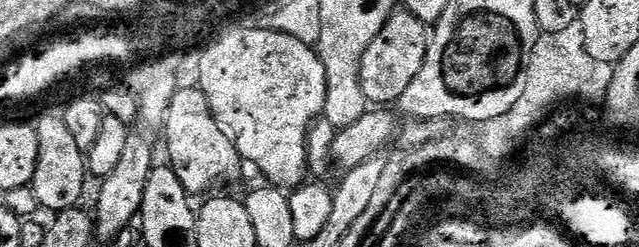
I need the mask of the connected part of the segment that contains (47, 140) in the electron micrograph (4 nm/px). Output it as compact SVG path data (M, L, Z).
M61 114L46 115L36 123L38 140L40 141L40 157L36 165L32 184L39 208L50 210L50 213L67 211L70 207L79 206L83 201L82 190L88 180L88 159L76 145L72 133L68 133L68 125Z

